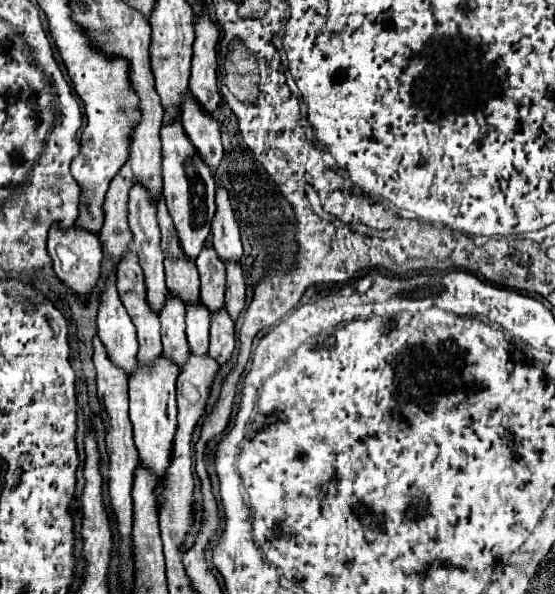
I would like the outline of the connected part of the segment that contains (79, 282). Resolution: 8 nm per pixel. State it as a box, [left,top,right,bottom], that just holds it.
[48,223,102,295]

